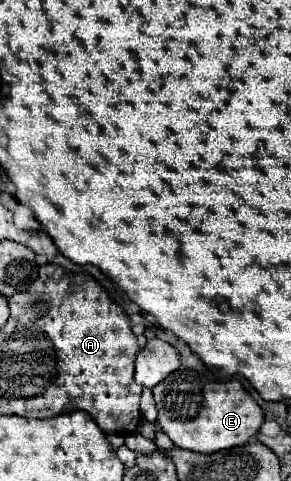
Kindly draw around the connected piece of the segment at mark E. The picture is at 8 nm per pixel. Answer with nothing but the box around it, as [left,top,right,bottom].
[154,370,264,452]

